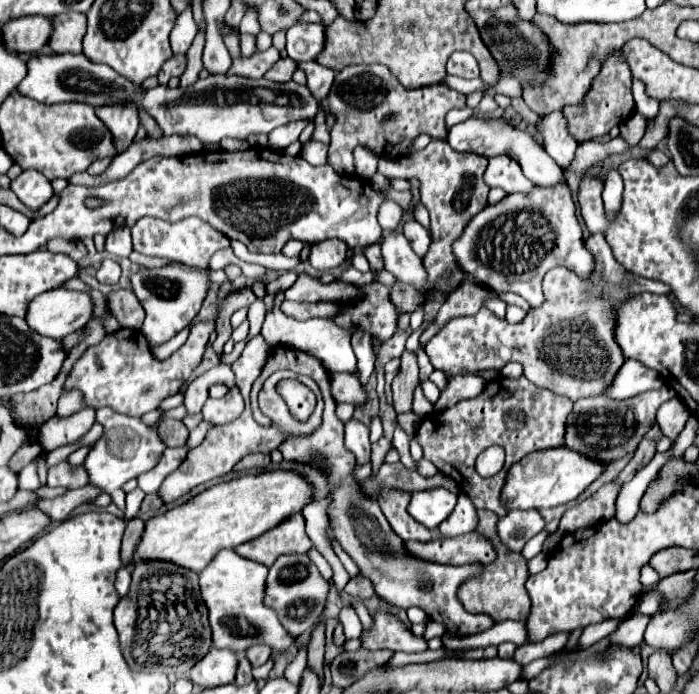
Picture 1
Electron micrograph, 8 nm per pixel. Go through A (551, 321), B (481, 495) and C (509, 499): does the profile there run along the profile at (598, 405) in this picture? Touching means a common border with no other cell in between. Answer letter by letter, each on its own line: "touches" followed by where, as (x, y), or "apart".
A: touches (589, 396)
B: touches (565, 423)
C: touches (584, 455)

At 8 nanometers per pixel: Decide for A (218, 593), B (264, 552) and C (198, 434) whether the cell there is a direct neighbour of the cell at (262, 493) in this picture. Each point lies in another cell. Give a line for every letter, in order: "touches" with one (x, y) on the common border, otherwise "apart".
A: touches (214, 557)
B: touches (268, 530)
C: apart

